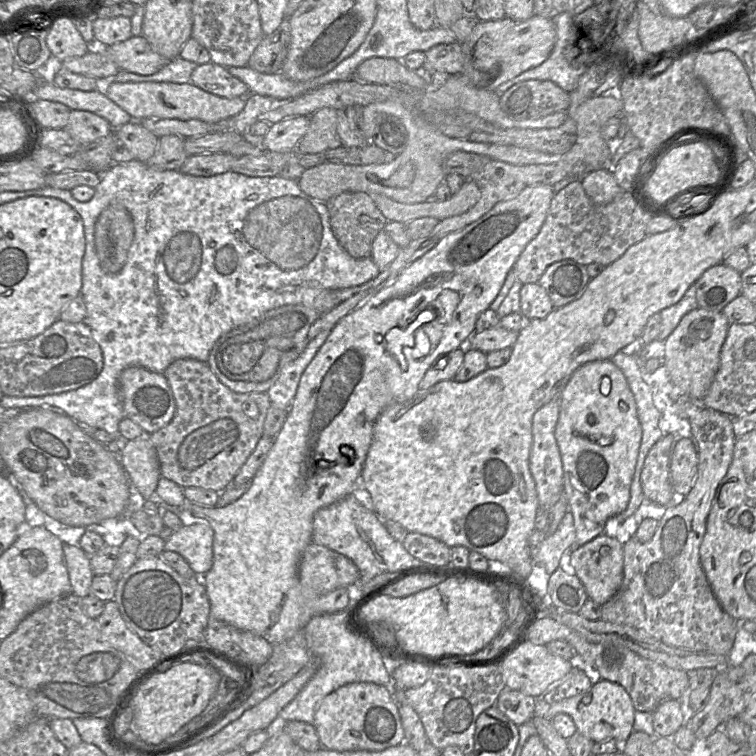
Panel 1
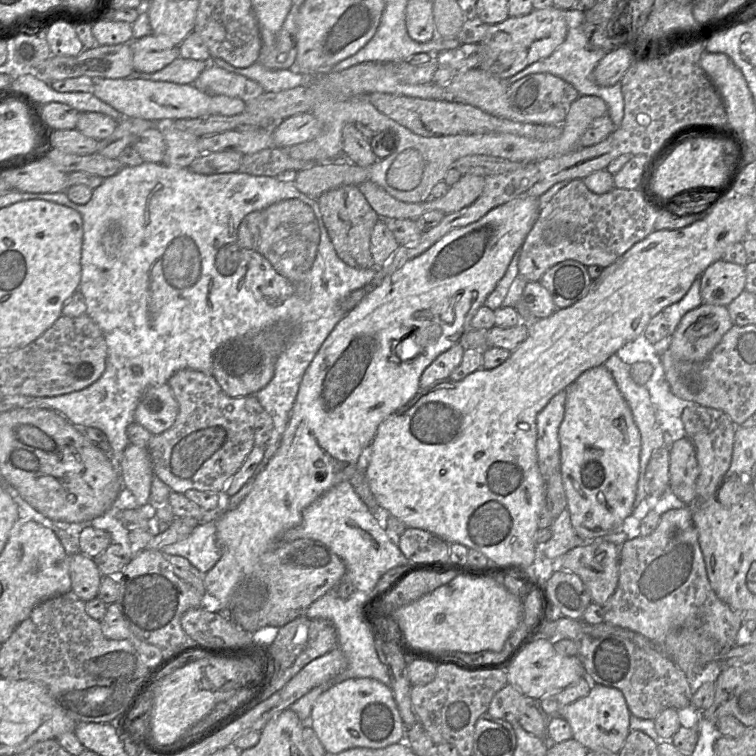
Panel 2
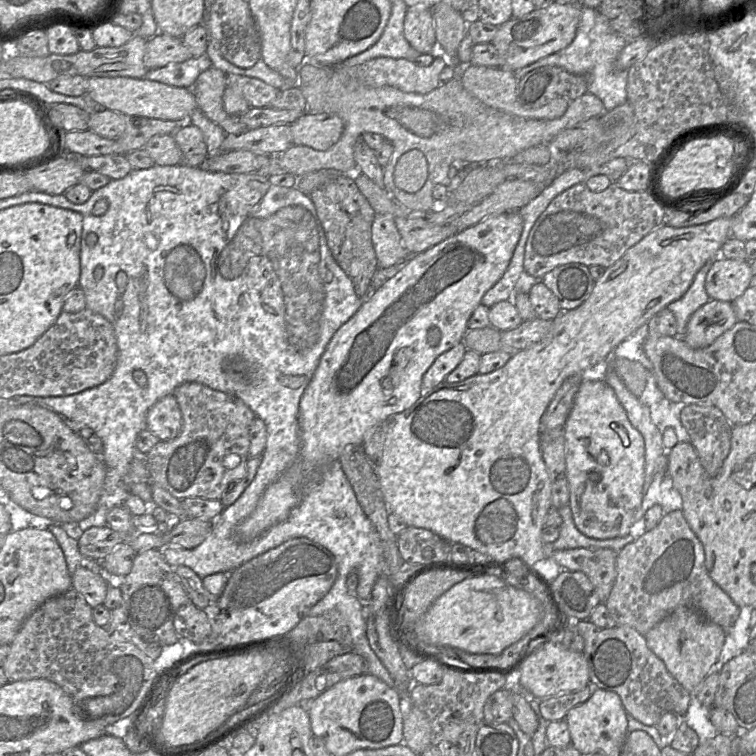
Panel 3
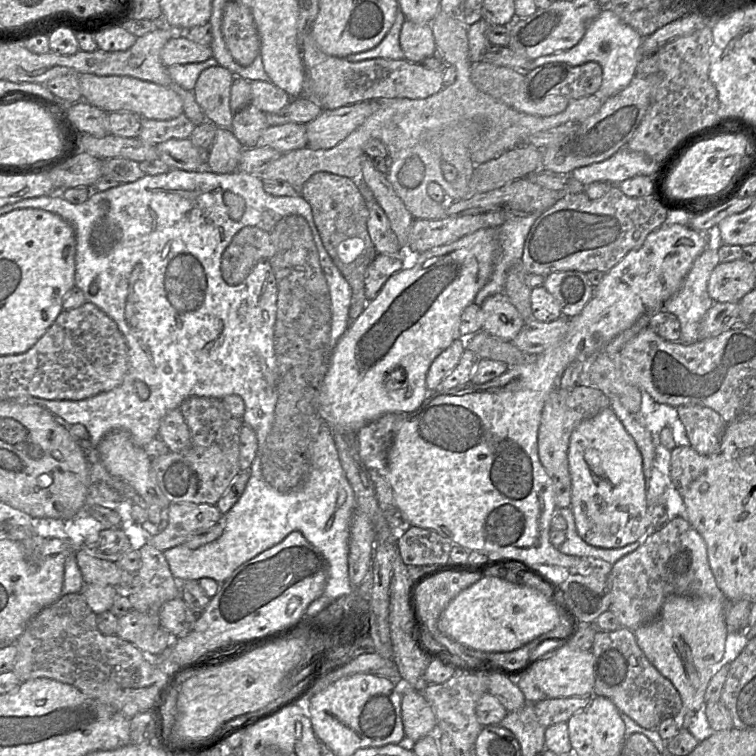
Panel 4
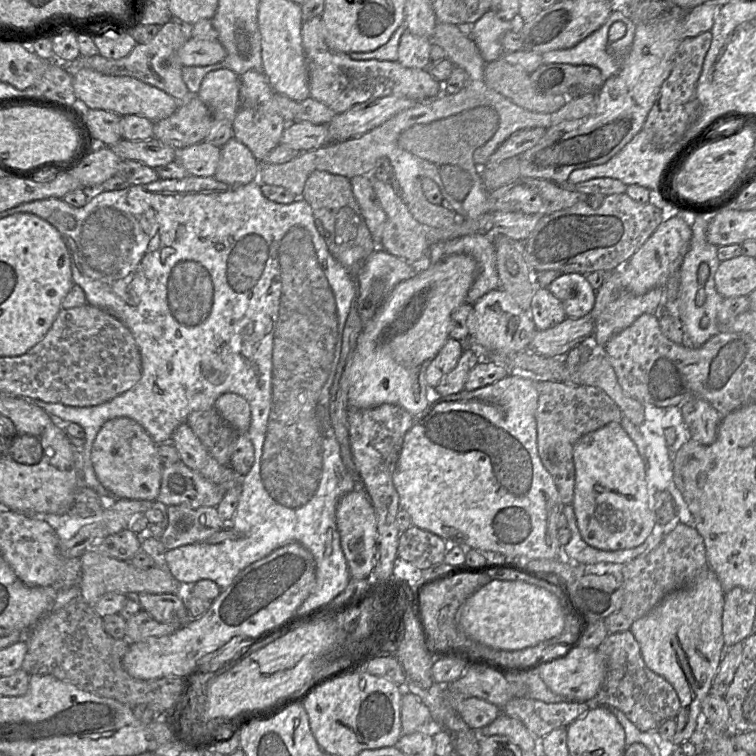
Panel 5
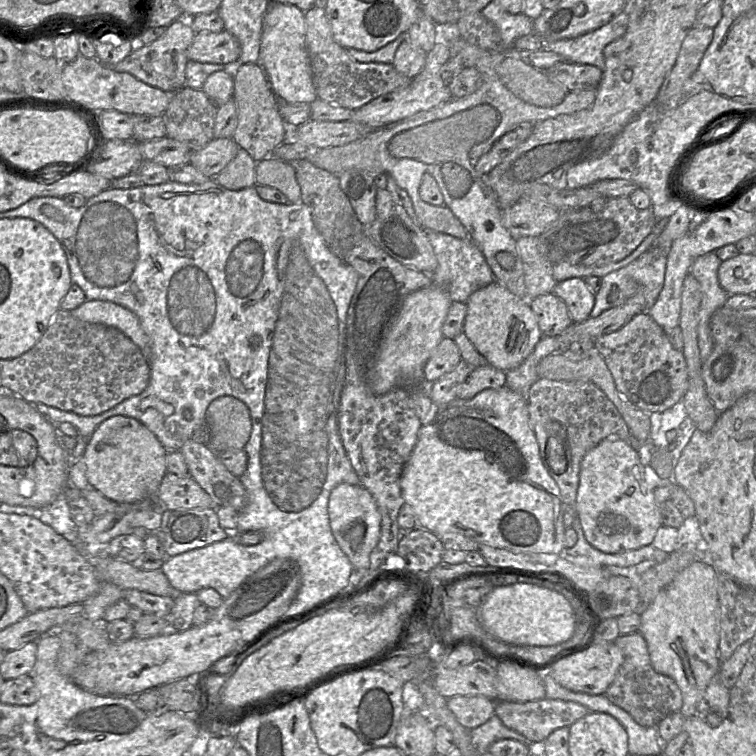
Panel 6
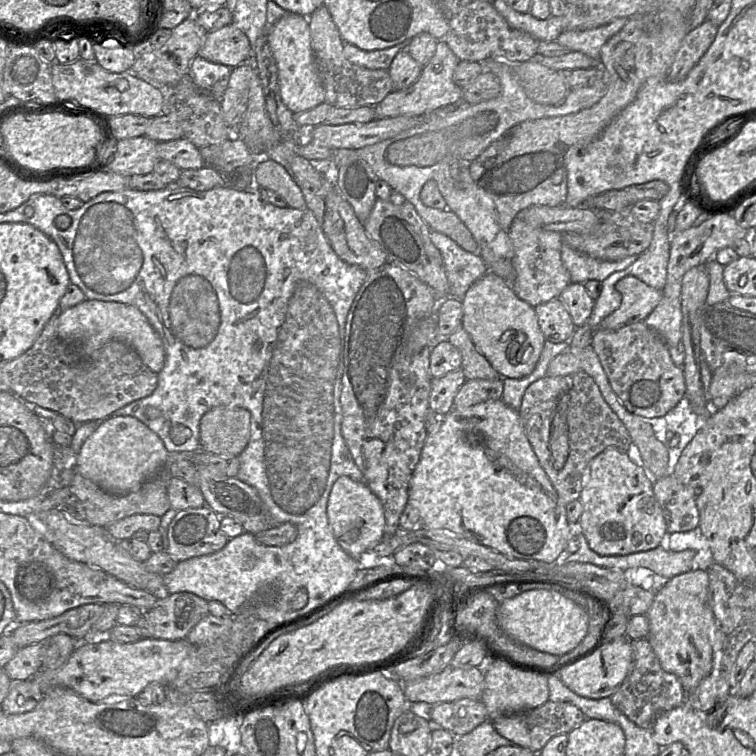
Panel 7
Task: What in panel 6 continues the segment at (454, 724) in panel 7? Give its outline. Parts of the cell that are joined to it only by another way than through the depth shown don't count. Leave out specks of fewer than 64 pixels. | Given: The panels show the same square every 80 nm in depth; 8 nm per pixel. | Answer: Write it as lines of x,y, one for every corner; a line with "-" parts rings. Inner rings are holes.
455,696
447,699
447,707
469,730
484,724
495,714
495,700
484,696

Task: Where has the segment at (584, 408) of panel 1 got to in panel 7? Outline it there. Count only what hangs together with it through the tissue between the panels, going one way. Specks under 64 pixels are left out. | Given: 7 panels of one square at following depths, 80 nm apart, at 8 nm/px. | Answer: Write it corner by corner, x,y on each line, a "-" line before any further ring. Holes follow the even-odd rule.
607,448
590,463
578,500
583,505
583,513
578,528
586,538
589,547
601,556
621,556
643,552
660,547
667,533
666,522
654,495
654,484
645,474
643,467
634,463
629,455
615,448

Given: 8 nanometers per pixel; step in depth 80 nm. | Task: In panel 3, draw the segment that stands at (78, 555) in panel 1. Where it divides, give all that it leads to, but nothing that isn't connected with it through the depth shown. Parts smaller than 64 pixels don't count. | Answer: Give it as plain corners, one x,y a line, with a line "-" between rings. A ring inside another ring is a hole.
81,565
71,576
72,588
82,594
92,607
103,604
107,589
108,576
103,572
95,572
88,566

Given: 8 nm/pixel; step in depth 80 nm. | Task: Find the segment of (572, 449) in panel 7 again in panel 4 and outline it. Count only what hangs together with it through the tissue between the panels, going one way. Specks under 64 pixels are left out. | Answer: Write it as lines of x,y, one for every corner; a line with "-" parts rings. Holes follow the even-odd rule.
577,385
570,389
556,386
548,394
538,428
538,457
552,479
557,509
571,505
571,476
568,464
571,433
582,421
595,417
602,410
610,407
610,404
609,396
595,386

